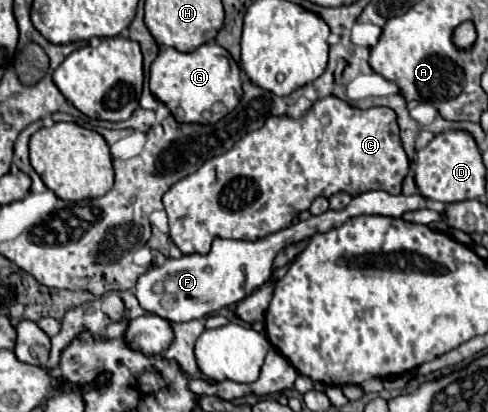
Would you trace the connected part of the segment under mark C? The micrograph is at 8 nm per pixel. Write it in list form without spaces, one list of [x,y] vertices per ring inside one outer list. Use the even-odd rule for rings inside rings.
[[[330,95],[316,101],[310,111],[298,119],[274,117],[258,131],[244,135],[234,147],[222,155],[208,159],[196,173],[174,183],[162,197],[168,213],[168,235],[184,253],[206,253],[214,237],[224,239],[262,239],[292,225],[292,219],[310,207],[316,197],[330,197],[346,191],[360,195],[382,189],[392,195],[402,193],[402,181],[408,175],[408,157],[400,143],[400,131],[394,111],[388,107],[356,109],[346,101]]]

